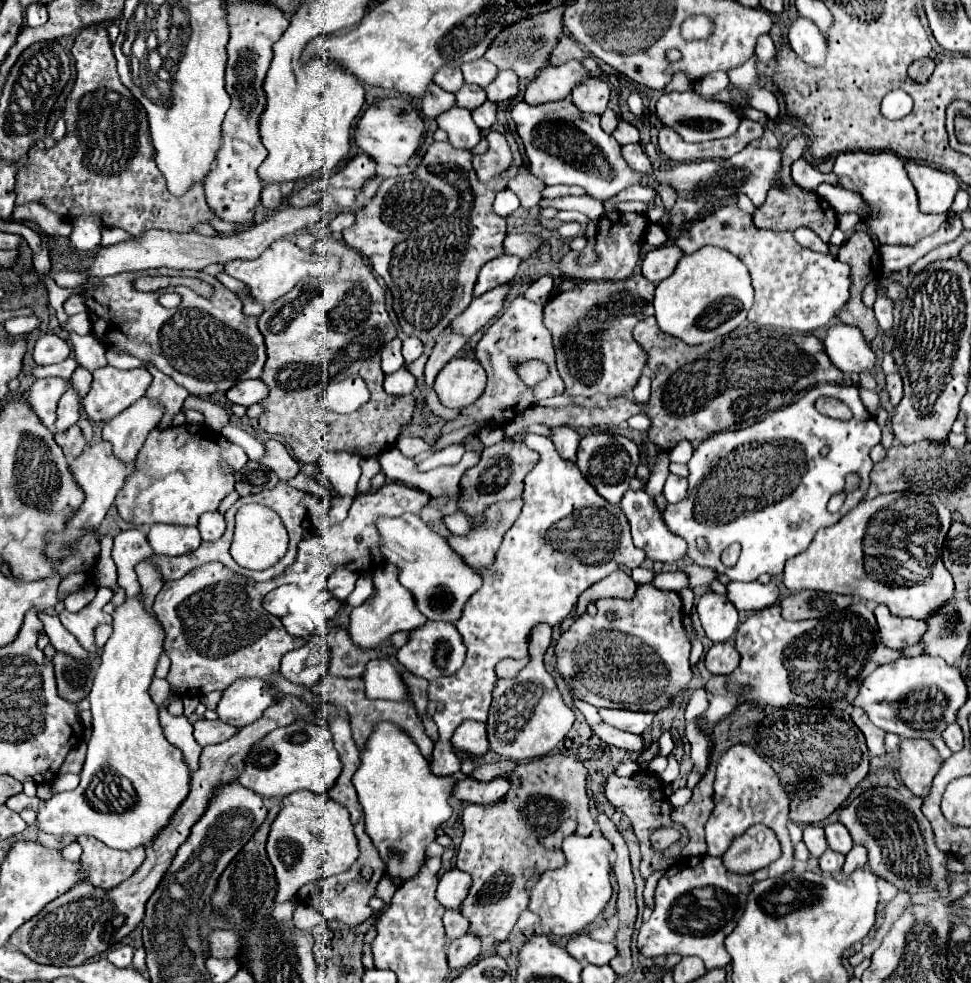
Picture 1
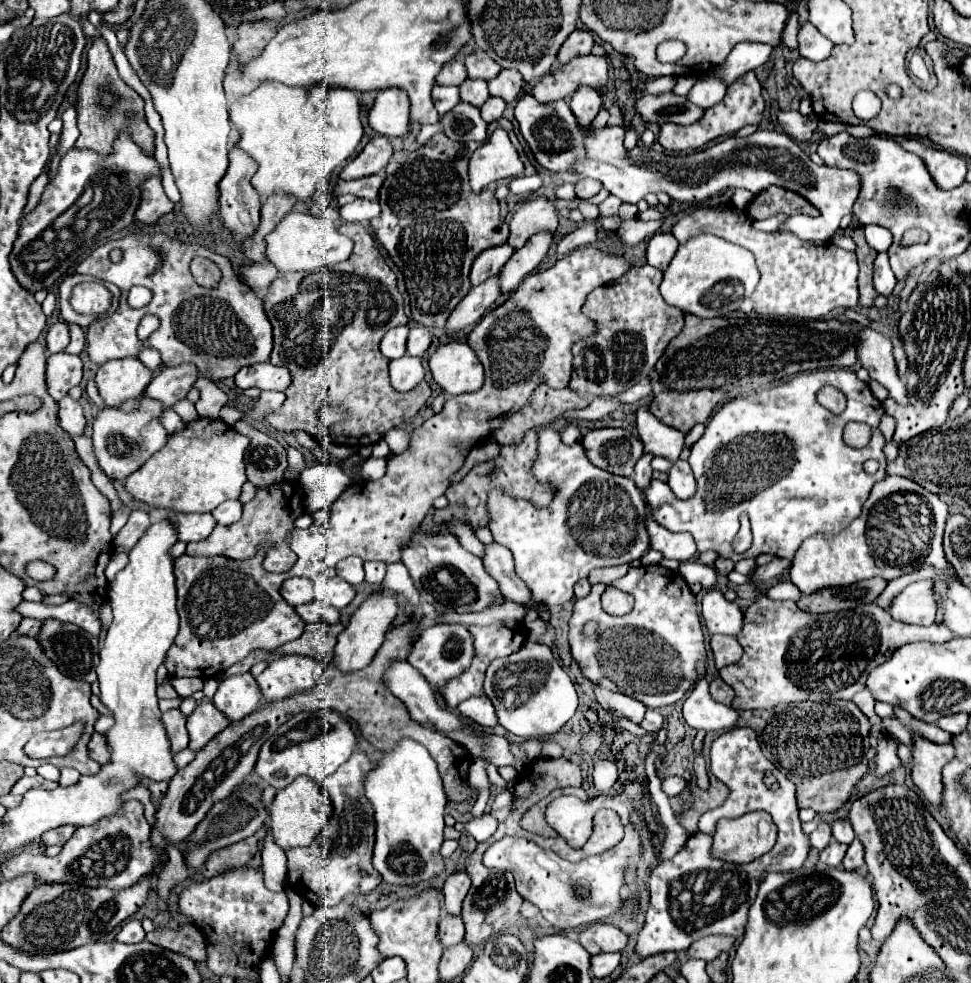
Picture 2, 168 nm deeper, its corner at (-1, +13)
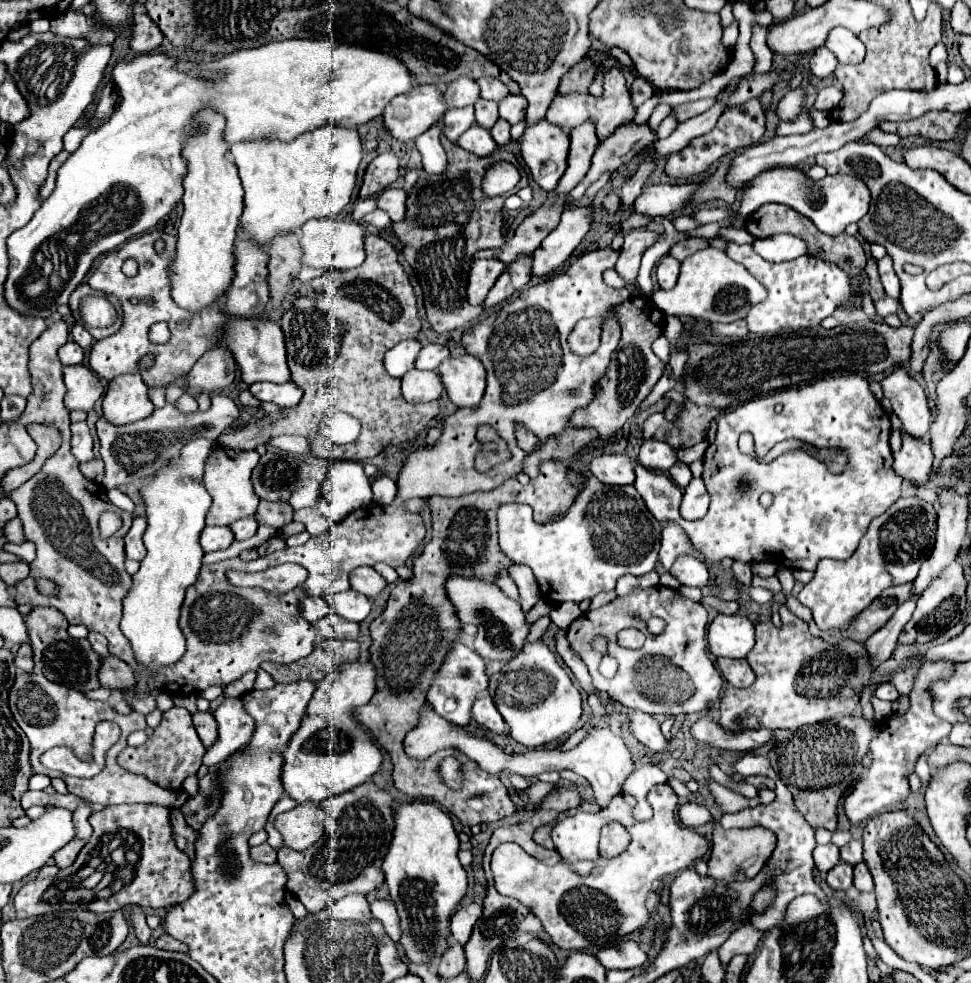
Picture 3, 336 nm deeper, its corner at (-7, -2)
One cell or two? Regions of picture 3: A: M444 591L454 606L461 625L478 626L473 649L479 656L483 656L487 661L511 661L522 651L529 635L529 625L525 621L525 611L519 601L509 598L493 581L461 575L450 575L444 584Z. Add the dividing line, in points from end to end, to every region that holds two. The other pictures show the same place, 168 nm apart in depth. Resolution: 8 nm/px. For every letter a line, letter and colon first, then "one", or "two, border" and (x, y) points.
A: one

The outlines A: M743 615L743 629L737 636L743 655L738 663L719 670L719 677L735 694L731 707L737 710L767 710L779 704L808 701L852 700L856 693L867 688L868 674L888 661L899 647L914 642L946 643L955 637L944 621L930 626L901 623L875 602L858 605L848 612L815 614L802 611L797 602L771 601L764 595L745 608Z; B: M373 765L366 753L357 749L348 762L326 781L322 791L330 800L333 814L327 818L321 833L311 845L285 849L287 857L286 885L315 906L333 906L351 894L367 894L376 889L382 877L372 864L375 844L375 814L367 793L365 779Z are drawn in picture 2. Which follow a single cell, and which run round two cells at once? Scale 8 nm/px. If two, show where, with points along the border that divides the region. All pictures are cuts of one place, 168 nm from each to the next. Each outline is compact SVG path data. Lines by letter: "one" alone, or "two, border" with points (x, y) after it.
A: one
B: one

